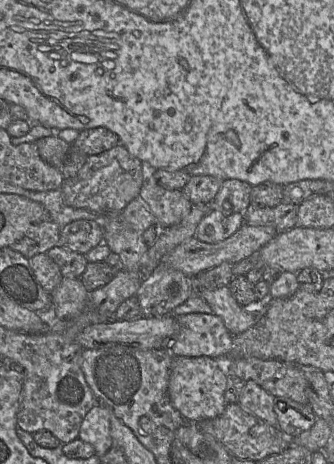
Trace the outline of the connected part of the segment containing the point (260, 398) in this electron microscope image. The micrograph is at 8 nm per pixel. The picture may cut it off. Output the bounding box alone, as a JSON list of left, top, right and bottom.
[238,381,278,427]

